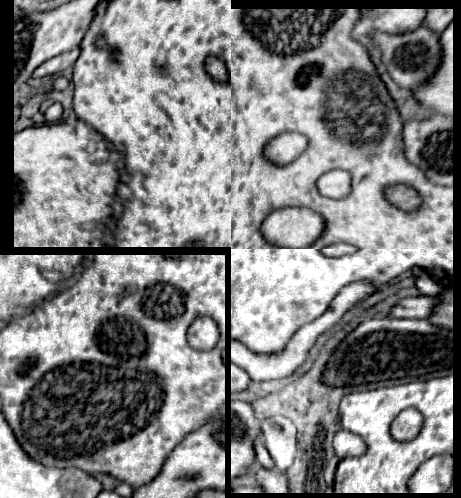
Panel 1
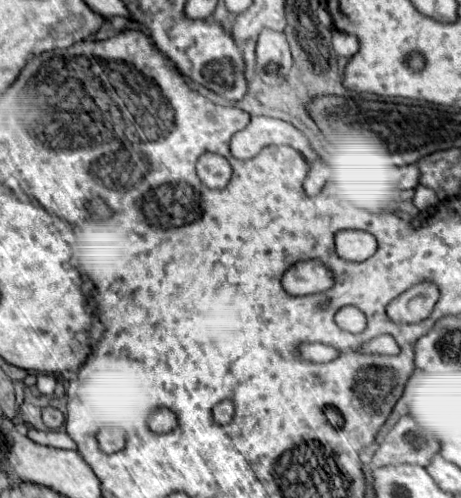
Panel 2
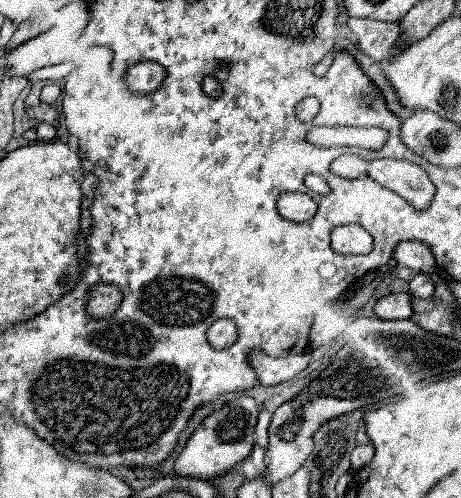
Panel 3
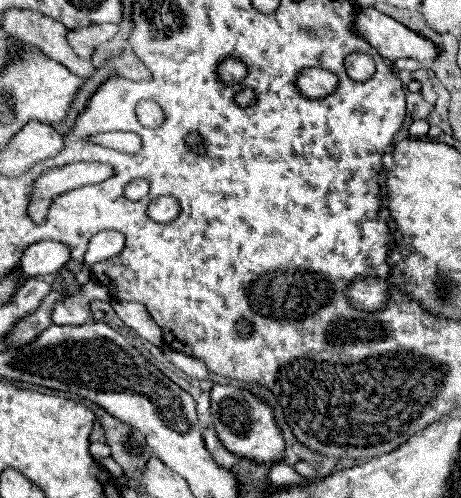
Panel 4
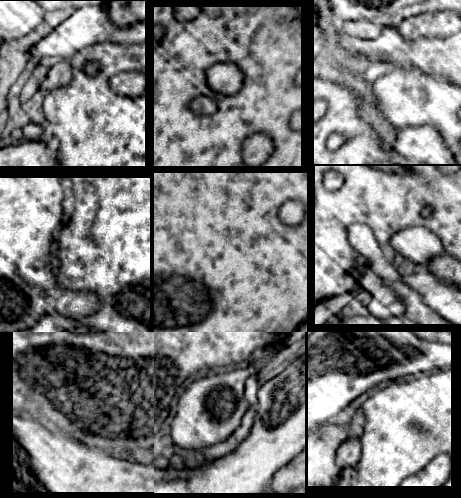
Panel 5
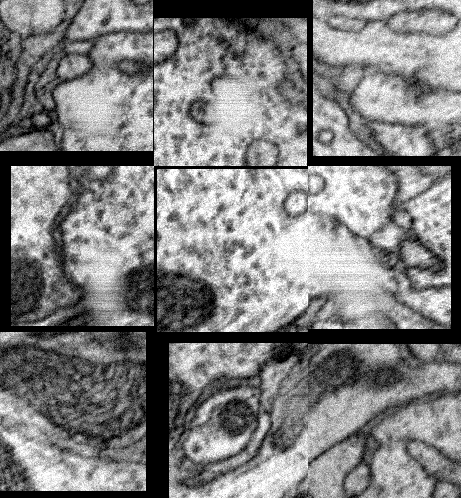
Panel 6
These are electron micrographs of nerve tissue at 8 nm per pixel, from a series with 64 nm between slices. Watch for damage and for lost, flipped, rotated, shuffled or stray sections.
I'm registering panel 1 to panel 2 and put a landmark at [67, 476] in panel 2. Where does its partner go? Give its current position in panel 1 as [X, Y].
[72, 24]

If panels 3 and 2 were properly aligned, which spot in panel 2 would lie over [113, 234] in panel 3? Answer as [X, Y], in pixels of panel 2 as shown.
[108, 276]

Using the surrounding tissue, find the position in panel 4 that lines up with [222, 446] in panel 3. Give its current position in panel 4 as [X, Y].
[243, 440]

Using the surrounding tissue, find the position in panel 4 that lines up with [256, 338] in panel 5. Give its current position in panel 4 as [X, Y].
[201, 344]

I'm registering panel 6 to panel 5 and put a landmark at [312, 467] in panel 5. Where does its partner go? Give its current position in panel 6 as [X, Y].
[319, 491]

